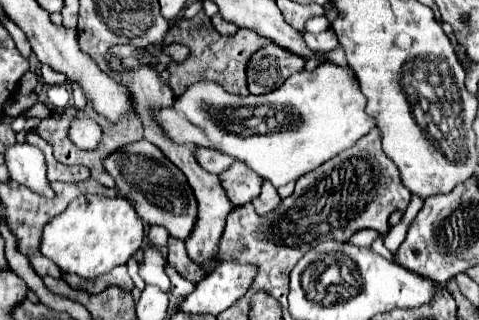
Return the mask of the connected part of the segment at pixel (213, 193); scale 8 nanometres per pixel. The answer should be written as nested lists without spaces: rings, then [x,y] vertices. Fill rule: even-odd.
[[[144,122],[144,138],[152,144],[156,144],[170,162],[174,162],[184,176],[188,178],[188,184],[196,196],[198,202],[198,216],[196,216],[196,224],[190,232],[190,238],[186,238],[186,248],[190,258],[194,258],[194,262],[210,262],[210,258],[214,258],[214,250],[218,250],[218,238],[222,236],[222,226],[226,224],[226,216],[230,214],[232,206],[230,200],[226,198],[218,178],[214,174],[206,174],[206,170],[202,170],[194,158],[194,152],[190,150],[190,146],[174,146],[174,142],[170,142],[168,138],[162,138],[162,130],[158,130],[158,126],[154,126],[154,122]]]

